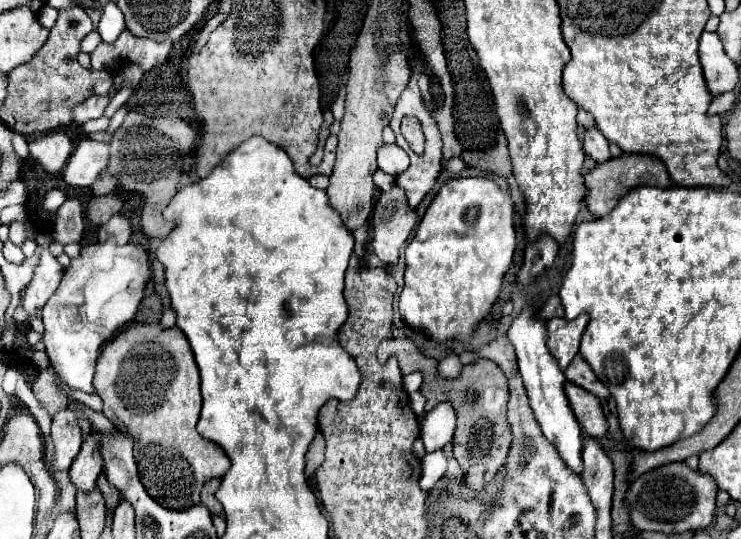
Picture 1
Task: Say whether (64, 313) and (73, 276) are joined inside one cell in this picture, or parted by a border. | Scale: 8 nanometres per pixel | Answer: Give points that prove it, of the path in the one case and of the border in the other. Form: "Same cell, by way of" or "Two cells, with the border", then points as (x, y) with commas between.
Same cell, by way of (60, 309)

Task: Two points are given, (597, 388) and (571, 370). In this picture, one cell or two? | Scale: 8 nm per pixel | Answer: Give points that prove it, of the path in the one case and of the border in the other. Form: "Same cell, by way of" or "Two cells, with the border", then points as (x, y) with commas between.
Same cell, by way of (588, 386)

